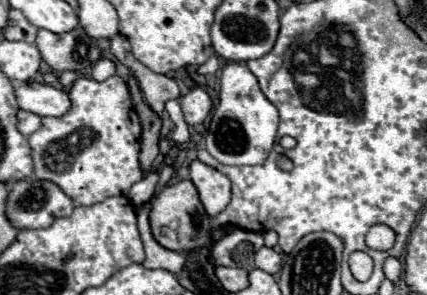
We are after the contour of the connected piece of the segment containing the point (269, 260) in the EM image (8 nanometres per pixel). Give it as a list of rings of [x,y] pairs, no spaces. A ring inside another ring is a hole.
[[[262,246],[256,252],[256,268],[268,272],[268,274],[276,274],[282,268],[282,256],[274,250],[274,248],[266,248]]]

